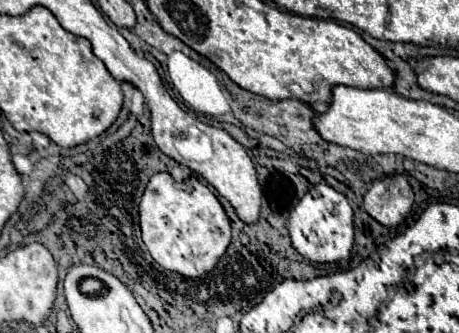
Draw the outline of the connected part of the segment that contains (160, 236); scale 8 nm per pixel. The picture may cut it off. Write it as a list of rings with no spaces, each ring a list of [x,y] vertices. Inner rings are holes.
[[[168,172],[154,174],[150,182],[146,184],[139,204],[139,216],[142,217],[143,238],[145,238],[145,243],[150,243],[152,258],[166,270],[178,272],[182,276],[196,278],[204,272],[210,272],[230,244],[232,228],[230,228],[226,210],[222,208],[216,194],[206,184],[200,184],[196,178],[176,182]]]

